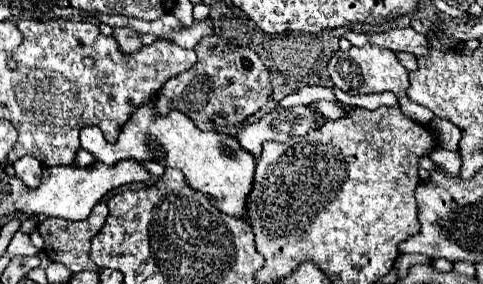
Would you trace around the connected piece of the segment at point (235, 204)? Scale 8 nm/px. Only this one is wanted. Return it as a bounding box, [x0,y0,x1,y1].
[80,100,256,222]

